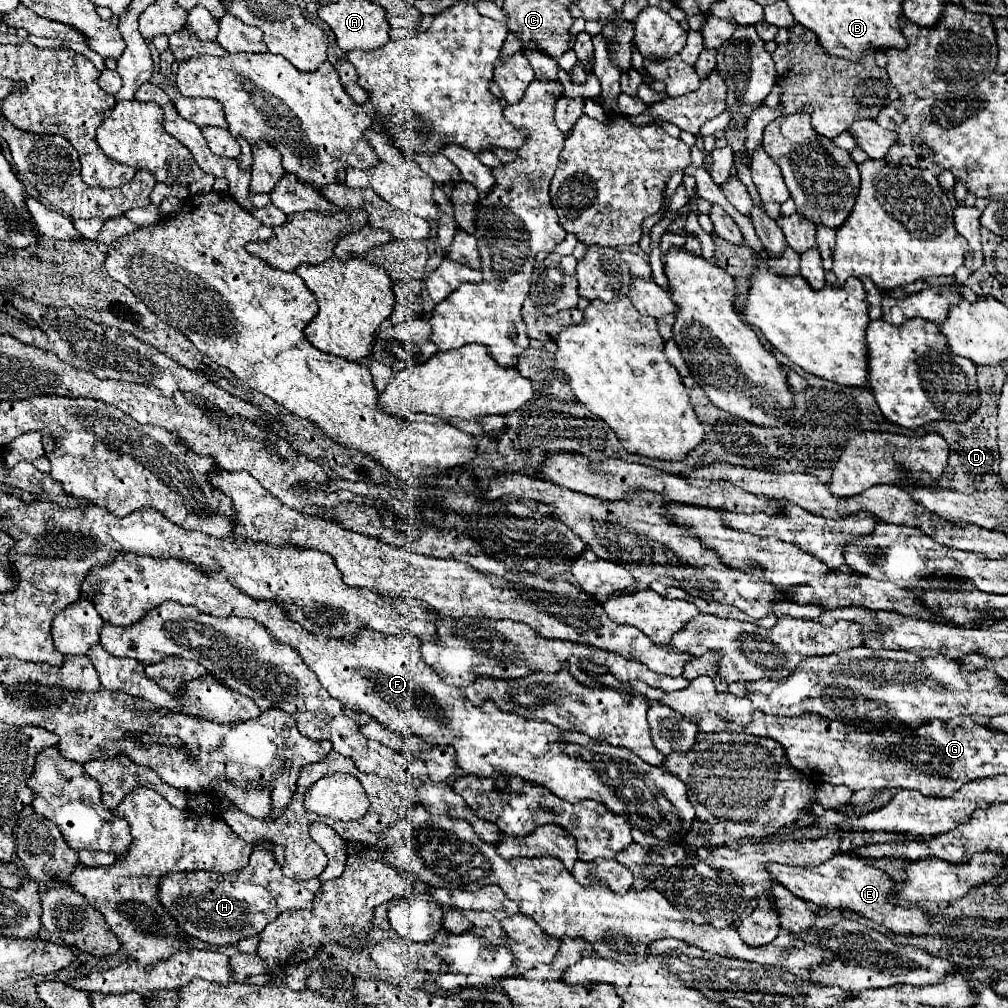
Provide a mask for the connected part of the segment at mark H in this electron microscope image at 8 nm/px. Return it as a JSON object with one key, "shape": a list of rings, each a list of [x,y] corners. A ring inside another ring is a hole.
{"shape":[[[323,822],[311,824],[311,838],[325,850],[329,864],[319,878],[313,880],[293,880],[283,876],[281,866],[269,852],[271,842],[255,846],[249,866],[231,874],[213,872],[169,872],[159,880],[159,902],[177,920],[177,926],[197,940],[213,946],[237,944],[245,938],[257,936],[271,920],[275,920],[285,910],[311,910],[315,894],[321,890],[325,880],[335,880],[343,874],[347,850],[345,840],[337,836],[333,828]]]}

